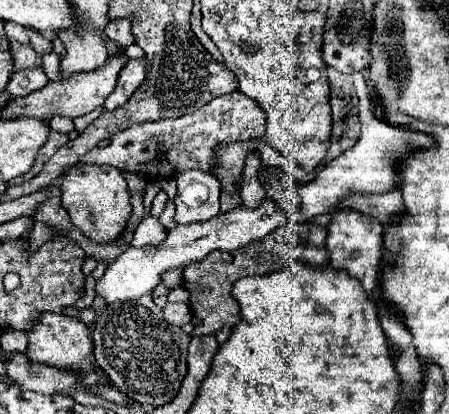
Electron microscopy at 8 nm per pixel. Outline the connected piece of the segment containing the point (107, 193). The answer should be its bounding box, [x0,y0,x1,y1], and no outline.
[61,165,131,243]

